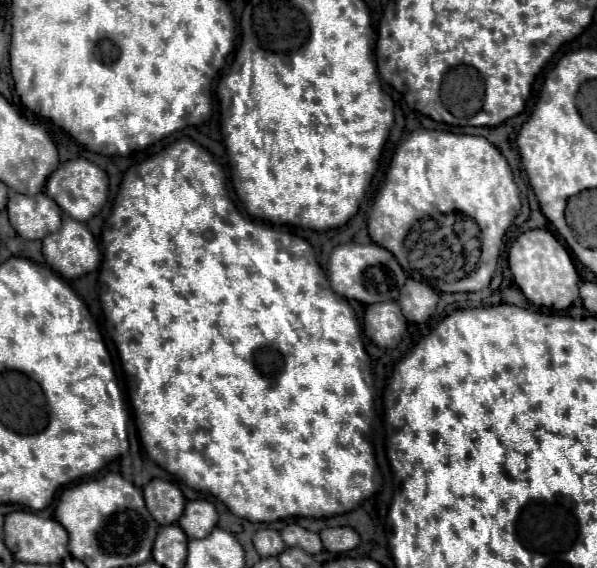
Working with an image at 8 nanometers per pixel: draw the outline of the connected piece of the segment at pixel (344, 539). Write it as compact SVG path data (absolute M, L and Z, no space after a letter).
M338 526L338 528L324 528L320 532L320 538L322 538L322 544L326 550L330 552L348 552L352 548L358 546L360 542L360 536L354 528L350 526Z

